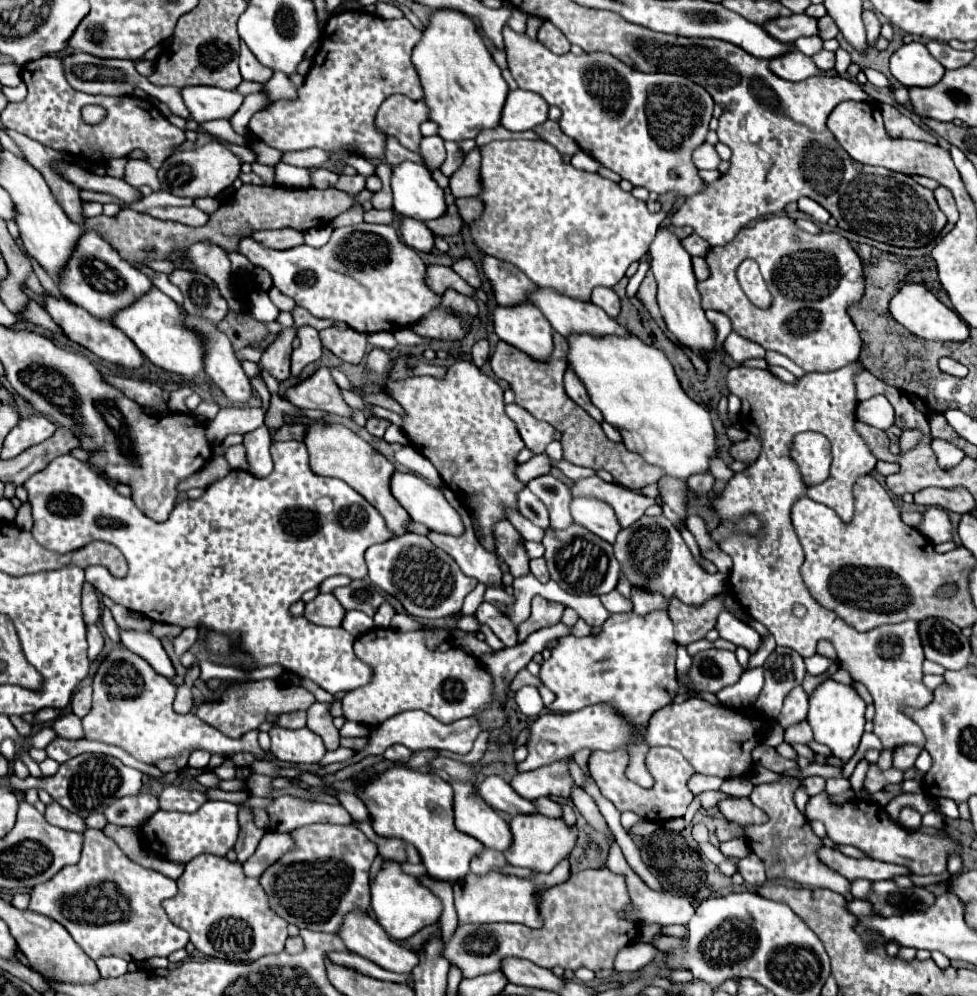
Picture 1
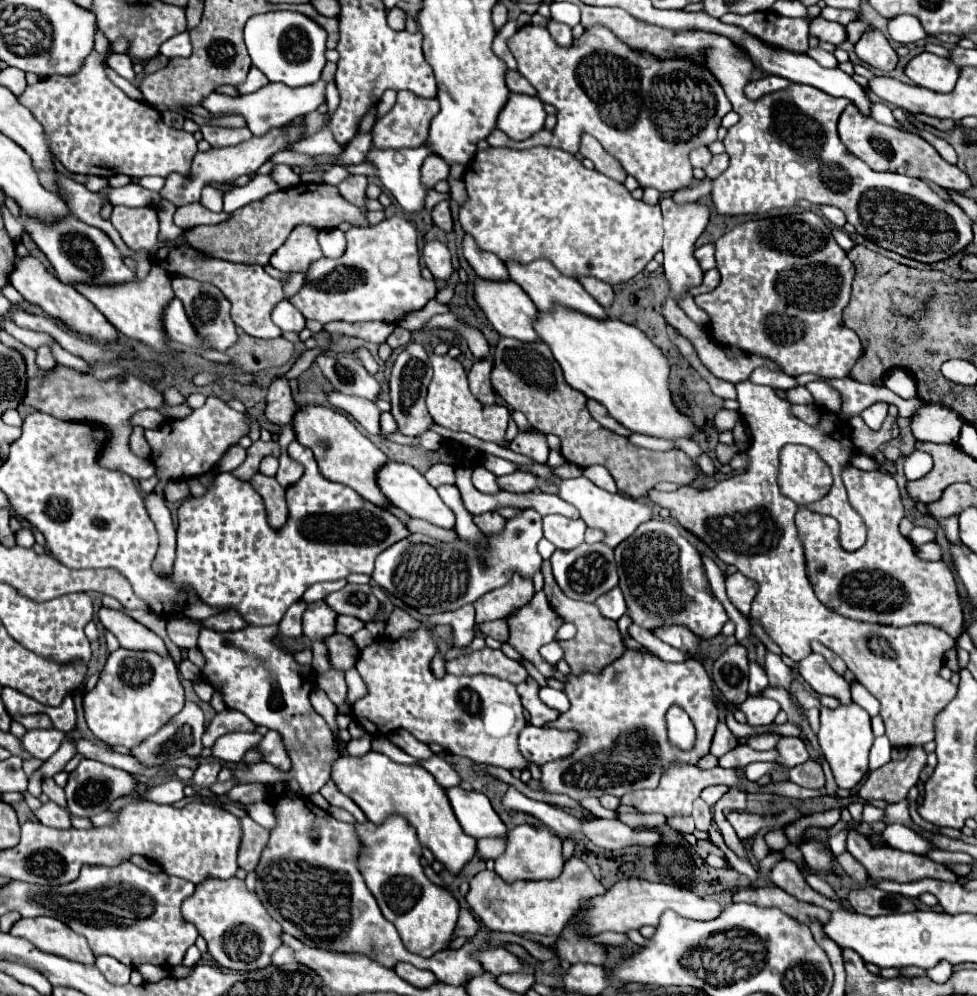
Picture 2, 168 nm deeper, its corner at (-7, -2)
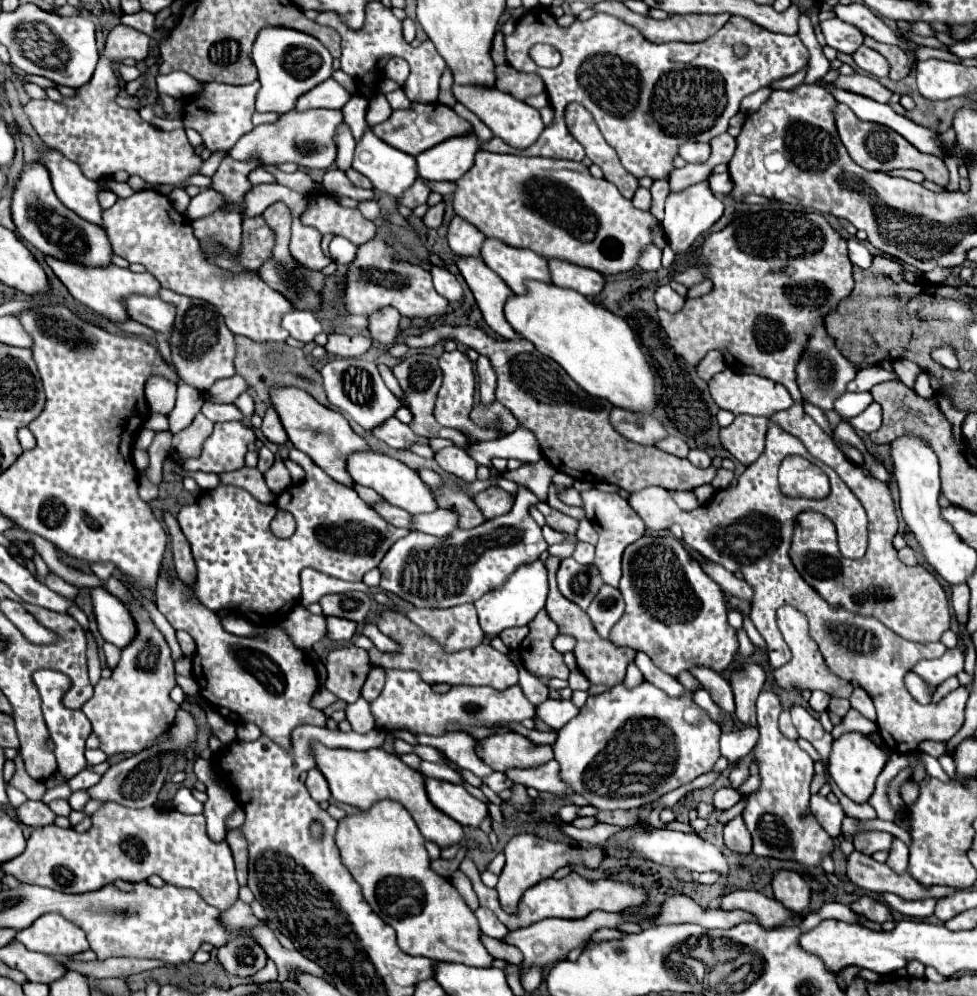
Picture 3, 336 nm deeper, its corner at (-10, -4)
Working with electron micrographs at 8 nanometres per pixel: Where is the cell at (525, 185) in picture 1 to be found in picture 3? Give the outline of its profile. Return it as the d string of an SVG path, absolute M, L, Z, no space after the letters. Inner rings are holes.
M478 151L472 169L456 181L454 191L454 211L462 219L478 227L486 237L496 237L510 247L532 249L542 257L564 259L584 267L592 267L604 275L614 275L630 271L638 263L640 251L652 243L652 227L660 227L660 221L632 205L624 199L620 191L606 179L594 179L582 163L572 163L564 159L544 159L544 157L516 157Z

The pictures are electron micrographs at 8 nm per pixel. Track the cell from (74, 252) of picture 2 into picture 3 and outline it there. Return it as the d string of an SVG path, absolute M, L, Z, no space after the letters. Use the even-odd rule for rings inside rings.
M40 161L26 165L24 171L20 173L20 179L12 189L10 209L12 209L12 221L22 239L40 249L42 253L72 263L82 263L88 267L110 265L112 247L108 243L106 231L92 223L84 223L84 219L80 219L74 211L68 211L68 207L64 207L60 199L56 199L56 193L50 183L50 173Z

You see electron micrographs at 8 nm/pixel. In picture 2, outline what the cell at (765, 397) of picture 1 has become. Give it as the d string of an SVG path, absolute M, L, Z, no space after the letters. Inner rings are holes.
M739 381L739 383L735 383L735 389L737 389L739 413L751 429L751 445L747 449L747 455L749 455L747 471L735 473L733 477L719 481L713 489L695 489L691 485L683 485L673 493L659 493L653 489L653 491L649 491L651 501L659 501L661 507L667 507L669 511L673 511L675 519L685 529L689 529L699 539L703 539L717 553L717 557L723 563L735 565L745 577L753 579L759 585L759 593L755 595L753 605L751 605L751 617L761 621L761 625L767 629L771 639L781 647L781 651L787 657L791 657L793 661L801 661L811 653L809 649L811 649L813 641L823 643L825 647L835 651L847 663L847 667L853 671L855 679L871 695L875 695L879 699L879 703L881 703L879 715L885 723L885 735L889 737L893 747L915 747L915 745L923 745L927 741L933 741L933 717L957 693L955 691L957 687L939 675L939 669L943 667L943 653L945 653L945 649L951 649L955 645L955 641L935 625L915 623L915 625L907 625L907 627L891 627L891 625L857 623L853 619L845 619L843 615L829 611L815 597L813 587L811 587L807 573L805 573L805 553L803 553L801 539L797 535L795 521L793 521L797 507L793 505L793 501L789 497L785 497L781 493L781 487L777 483L779 451L783 449L783 445L801 443L801 445L817 449L821 453L823 461L831 467L831 471L835 471L835 483L833 483L831 491L821 501L813 503L813 511L823 513L823 515L831 515L841 523L843 549L847 549L847 551L859 549L865 543L865 523L861 521L861 515L849 505L847 491L841 481L841 473L843 473L845 463L853 463L855 445L851 443L851 439L849 439L849 445L845 445L839 435L841 433L839 429L827 431L827 427L825 427L825 425L844 425L844 423L837 413L833 413L829 409L821 409L821 421L817 425L807 425L805 421L801 421L799 417L795 417L791 413L791 403L787 399L781 399L775 393L775 389L769 385L755 385L751 381Z

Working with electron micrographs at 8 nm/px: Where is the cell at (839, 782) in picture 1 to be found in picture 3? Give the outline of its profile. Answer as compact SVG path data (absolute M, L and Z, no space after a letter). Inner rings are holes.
M844 733L840 739L834 741L830 761L828 761L828 771L832 779L836 781L838 789L852 799L854 803L868 803L868 799L874 793L874 783L878 775L882 773L886 761L890 759L890 753L886 747L878 747L872 741L868 741L862 733Z

